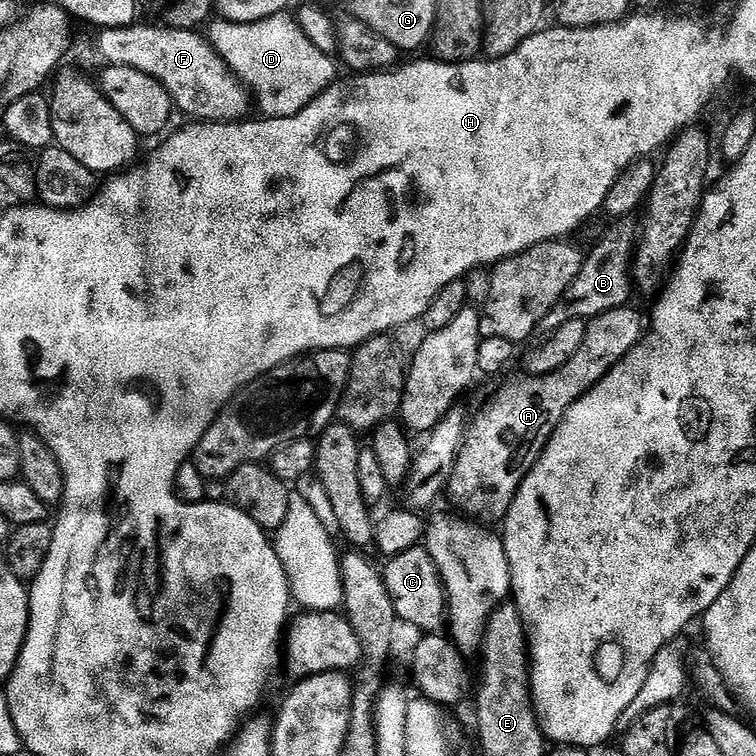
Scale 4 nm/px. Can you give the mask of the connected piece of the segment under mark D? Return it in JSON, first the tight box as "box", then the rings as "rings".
{"box":[206,12,338,117],"rings":[[[288,12],[268,16],[253,24],[231,24],[229,20],[216,18],[211,21],[206,35],[216,48],[216,53],[227,62],[229,70],[244,81],[255,97],[257,94],[260,98],[260,108],[264,111],[261,113],[265,117],[296,116],[303,108],[313,104],[338,79],[337,61],[333,57],[322,54],[322,50],[318,50],[318,46],[314,46],[314,42],[310,42],[310,38],[306,38],[295,15]]]}

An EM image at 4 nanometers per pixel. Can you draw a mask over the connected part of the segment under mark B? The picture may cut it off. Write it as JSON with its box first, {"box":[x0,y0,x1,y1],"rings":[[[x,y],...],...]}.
{"box":[546,219,638,329],"rings":[[[619,219],[606,231],[592,252],[585,255],[582,270],[570,282],[570,290],[562,300],[554,306],[554,310],[547,318],[546,324],[549,329],[557,328],[567,320],[589,321],[595,316],[601,316],[606,310],[625,307],[634,293],[634,285],[631,278],[631,264],[638,242],[638,230],[634,228],[632,220]]]}

